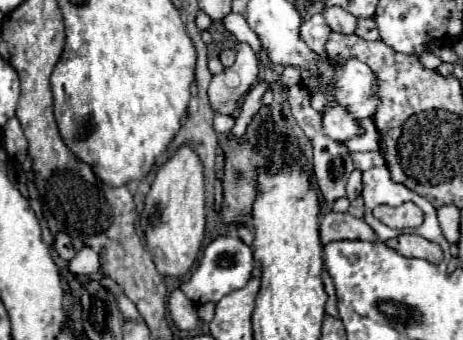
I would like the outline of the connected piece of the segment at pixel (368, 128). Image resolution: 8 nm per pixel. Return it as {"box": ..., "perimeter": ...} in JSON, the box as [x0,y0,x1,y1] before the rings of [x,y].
{"box":[346,119,380,152],"perimeter":[[[371,119],[358,120],[364,128],[364,133],[355,136],[346,142],[351,152],[368,152],[380,149],[380,136],[374,122]]]}

